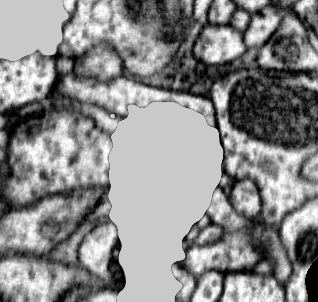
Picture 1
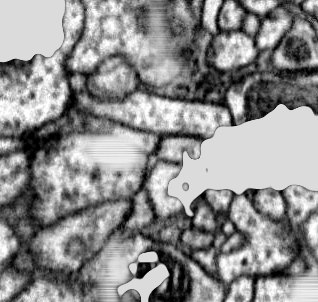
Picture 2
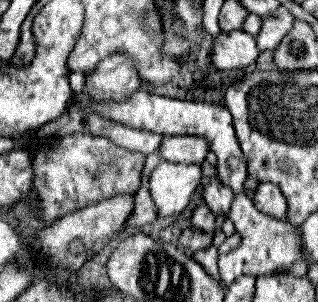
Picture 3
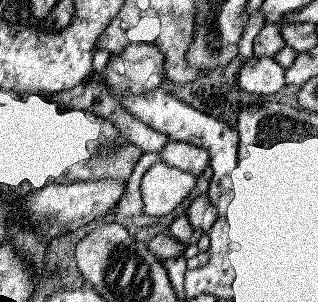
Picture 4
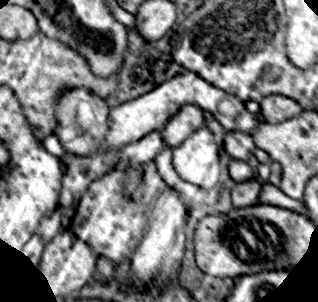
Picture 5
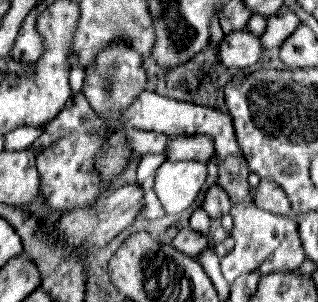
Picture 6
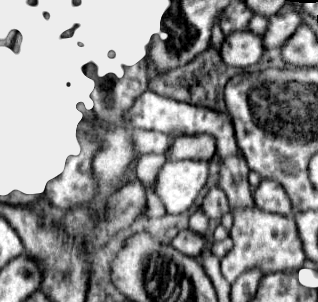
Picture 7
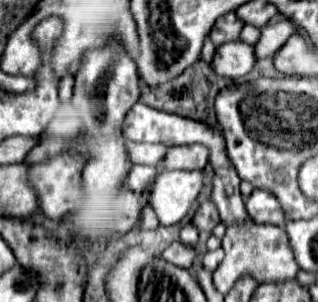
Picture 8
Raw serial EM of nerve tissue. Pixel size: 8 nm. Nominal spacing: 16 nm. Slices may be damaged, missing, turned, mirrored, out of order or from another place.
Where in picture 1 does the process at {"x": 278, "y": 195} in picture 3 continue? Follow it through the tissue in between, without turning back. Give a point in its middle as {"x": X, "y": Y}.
{"x": 245, "y": 199}

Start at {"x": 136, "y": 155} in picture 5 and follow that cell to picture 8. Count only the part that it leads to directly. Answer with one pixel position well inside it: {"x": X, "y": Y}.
{"x": 141, "y": 154}

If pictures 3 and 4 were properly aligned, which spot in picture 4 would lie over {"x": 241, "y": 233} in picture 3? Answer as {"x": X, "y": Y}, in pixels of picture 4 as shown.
{"x": 214, "y": 253}

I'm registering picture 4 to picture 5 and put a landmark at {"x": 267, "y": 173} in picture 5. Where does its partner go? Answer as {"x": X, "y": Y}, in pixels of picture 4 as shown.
{"x": 192, "y": 254}

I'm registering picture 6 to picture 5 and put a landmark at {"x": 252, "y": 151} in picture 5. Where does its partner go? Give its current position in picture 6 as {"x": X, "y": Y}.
{"x": 223, "y": 214}

